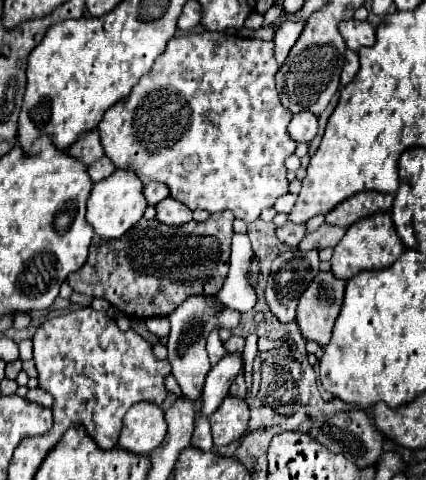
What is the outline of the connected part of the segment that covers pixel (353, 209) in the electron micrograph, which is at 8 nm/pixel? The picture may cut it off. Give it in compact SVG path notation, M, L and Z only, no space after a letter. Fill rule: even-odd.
M376 191L356 193L350 199L342 201L334 211L330 211L326 215L326 223L348 229L358 219L390 211L390 207L392 207L392 195L384 195L384 193L376 193Z

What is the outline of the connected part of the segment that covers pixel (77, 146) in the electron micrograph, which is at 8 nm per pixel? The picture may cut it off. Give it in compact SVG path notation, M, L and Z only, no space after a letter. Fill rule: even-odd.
M90 131L86 135L82 135L70 149L68 155L78 159L80 163L84 163L86 167L90 167L90 163L94 163L94 159L100 159L104 155L100 139L98 139L98 131Z

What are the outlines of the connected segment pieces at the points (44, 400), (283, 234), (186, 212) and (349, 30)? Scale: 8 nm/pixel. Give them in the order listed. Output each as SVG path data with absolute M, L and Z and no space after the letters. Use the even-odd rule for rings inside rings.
M38 387L28 391L28 395L26 395L26 401L30 401L30 403L40 403L42 407L52 407L52 397L50 397L46 391L38 389Z
M286 221L280 229L276 229L276 235L278 239L288 245L288 247L298 247L298 243L302 241L302 237L306 235L306 225L296 225L296 223L290 223Z
M168 197L168 199L164 199L156 205L156 219L160 223L178 227L178 225L184 225L184 223L192 221L192 211L184 203L178 203L176 199Z
M348 20L339 24L339 31L346 47L358 51L360 47L370 47L376 43L376 30L367 21Z

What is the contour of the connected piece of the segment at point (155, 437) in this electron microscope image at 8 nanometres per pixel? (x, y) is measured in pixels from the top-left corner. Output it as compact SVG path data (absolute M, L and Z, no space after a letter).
M136 403L124 415L118 447L136 455L150 455L166 435L164 413L154 403Z

